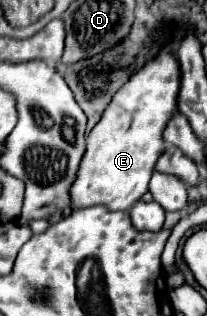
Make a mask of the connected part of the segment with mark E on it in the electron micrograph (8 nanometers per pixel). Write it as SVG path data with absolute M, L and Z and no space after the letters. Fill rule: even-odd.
M166 52L166 54L160 54L158 58L146 62L146 66L140 72L132 74L130 80L116 92L116 96L108 104L106 112L102 114L100 122L86 136L86 152L80 162L76 180L70 186L70 198L72 198L74 210L82 210L82 208L90 208L90 206L106 206L112 212L114 210L130 210L148 192L148 182L154 172L156 160L164 150L162 130L164 130L166 122L170 120L170 116L176 112L178 88L180 88L178 60Z

